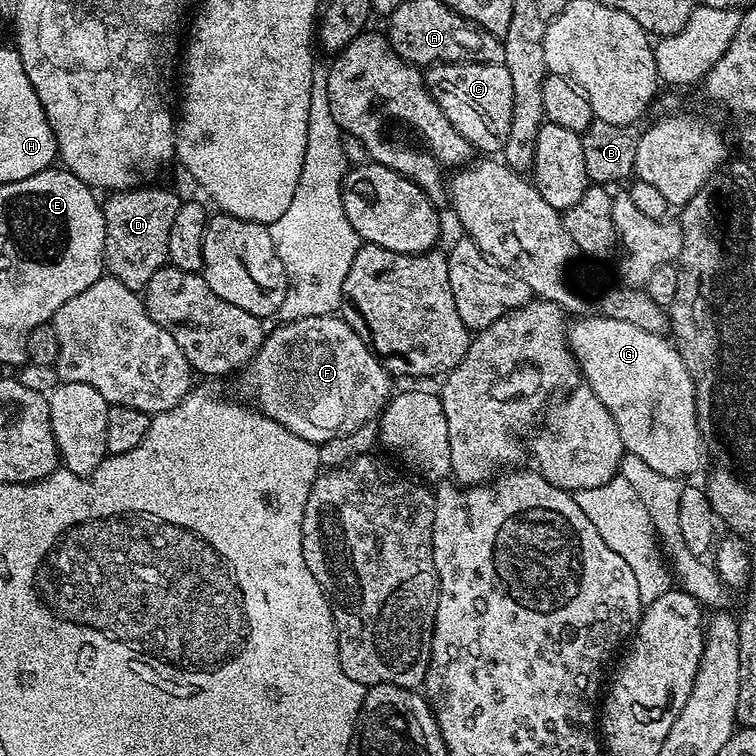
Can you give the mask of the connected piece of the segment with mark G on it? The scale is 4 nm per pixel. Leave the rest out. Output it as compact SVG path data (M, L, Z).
M595 314L569 325L568 345L576 358L581 377L602 402L618 426L625 451L646 462L660 474L685 478L707 463L708 456L697 426L693 379L675 345L661 333L642 330L630 322Z

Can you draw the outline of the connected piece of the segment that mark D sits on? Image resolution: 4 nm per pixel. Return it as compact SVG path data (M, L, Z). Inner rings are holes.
M137 186L127 190L116 190L107 201L103 201L104 221L106 222L106 250L104 263L107 271L118 282L125 284L131 292L139 293L154 278L158 269L165 267L170 242L170 226L174 226L174 214L178 214L182 203L168 188L144 188Z

